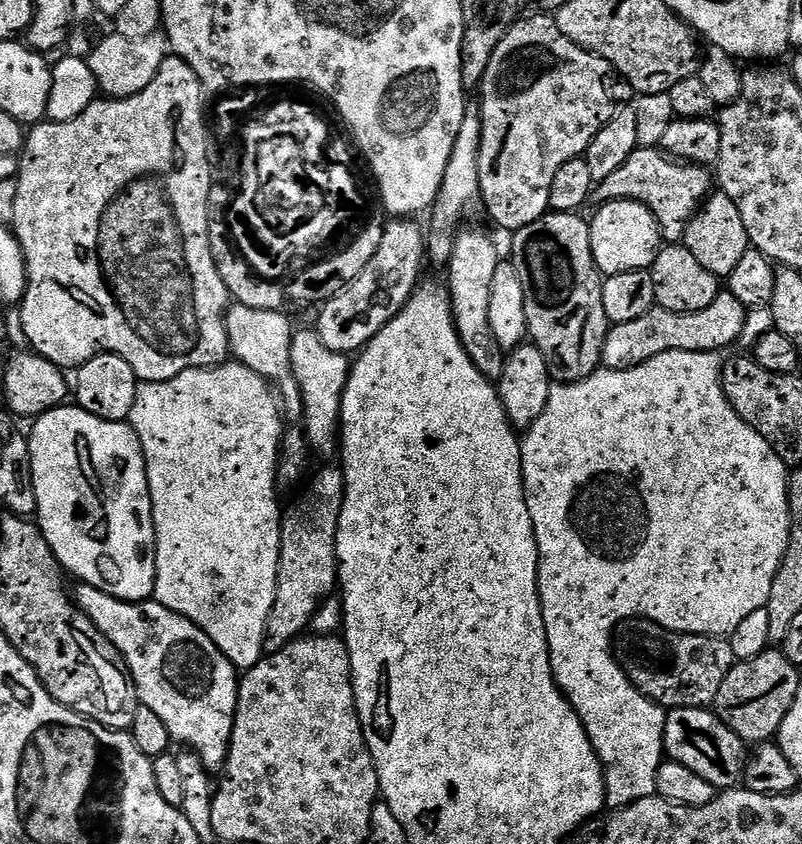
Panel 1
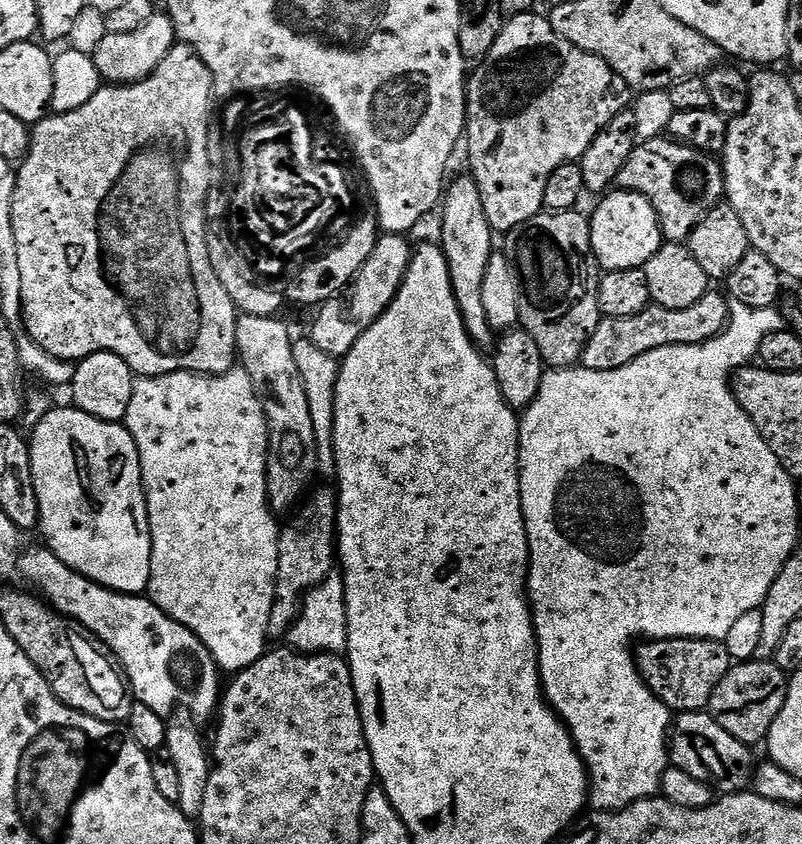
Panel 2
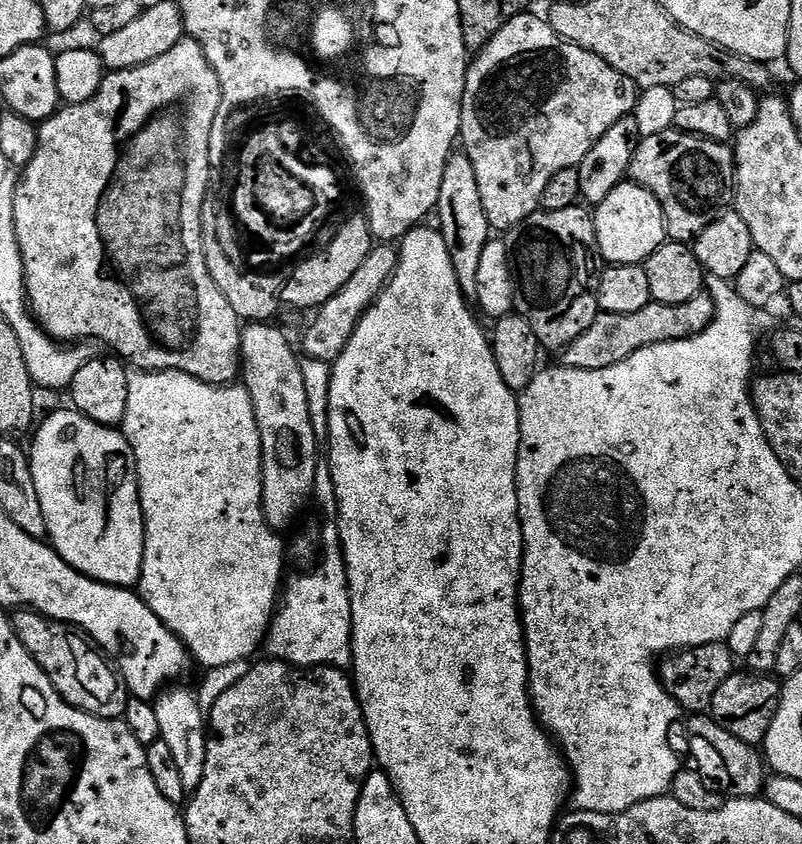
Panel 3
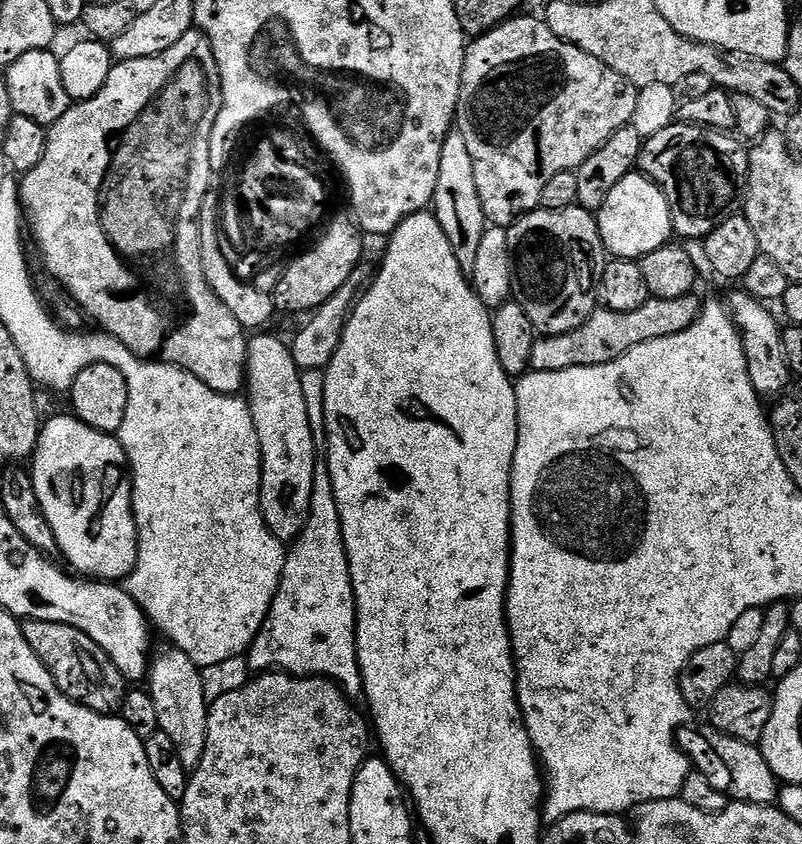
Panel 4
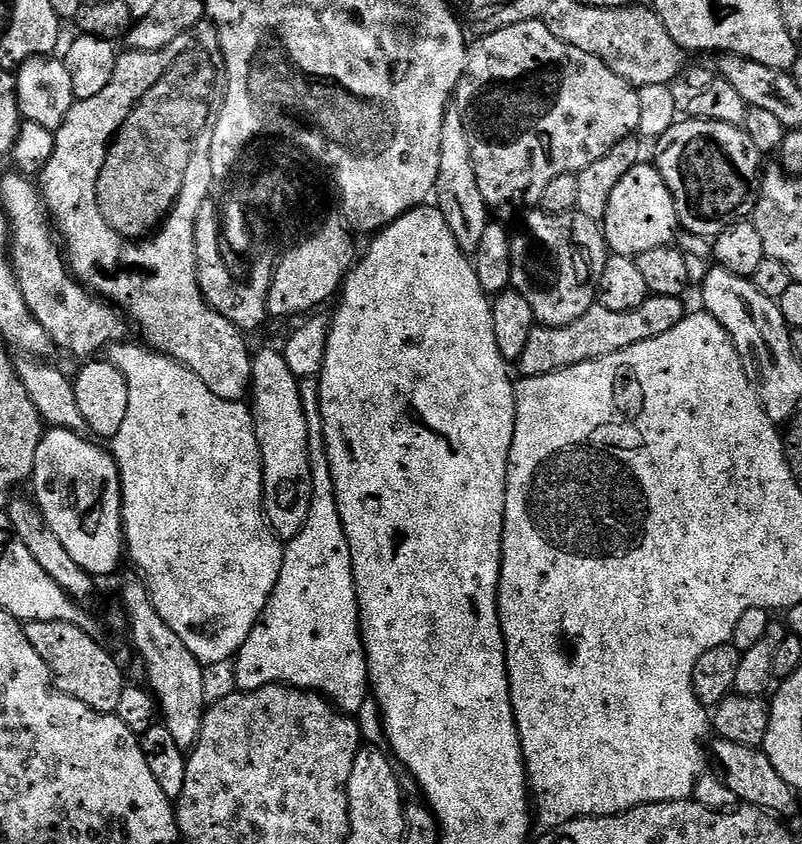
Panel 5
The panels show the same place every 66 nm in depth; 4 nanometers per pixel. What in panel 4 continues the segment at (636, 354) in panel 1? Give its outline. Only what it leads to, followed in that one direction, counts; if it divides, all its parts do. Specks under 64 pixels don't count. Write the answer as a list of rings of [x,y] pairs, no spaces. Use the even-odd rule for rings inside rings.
[[[693,294],[682,298],[649,298],[638,310],[615,312],[597,307],[592,317],[578,330],[570,330],[570,334],[561,336],[540,336],[534,342],[534,350],[530,354],[530,369],[533,372],[553,372],[554,370],[570,370],[574,366],[598,366],[606,362],[614,362],[614,358],[622,358],[634,346],[642,346],[642,342],[654,342],[654,338],[670,338],[670,334],[682,334],[700,316],[702,300]]]

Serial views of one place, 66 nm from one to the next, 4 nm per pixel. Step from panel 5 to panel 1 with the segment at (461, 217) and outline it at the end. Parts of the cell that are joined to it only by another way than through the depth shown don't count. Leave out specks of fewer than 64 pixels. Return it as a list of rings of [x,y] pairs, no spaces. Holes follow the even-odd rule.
[[[457,231],[456,241],[452,246],[452,253],[446,265],[448,271],[448,280],[446,287],[448,290],[448,299],[452,301],[452,317],[456,323],[456,333],[466,354],[470,356],[470,362],[478,368],[483,376],[489,380],[499,381],[502,370],[504,369],[505,349],[498,346],[494,338],[494,332],[490,330],[490,285],[494,282],[494,270],[502,262],[502,256],[496,253],[496,248],[492,245],[492,240],[484,232],[464,232]]]

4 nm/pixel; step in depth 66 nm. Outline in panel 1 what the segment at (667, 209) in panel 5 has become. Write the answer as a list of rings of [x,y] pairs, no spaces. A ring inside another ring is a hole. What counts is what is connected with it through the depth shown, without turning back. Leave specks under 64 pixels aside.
[[[610,200],[599,205],[593,216],[590,216],[588,230],[590,232],[590,246],[596,268],[601,277],[622,274],[626,270],[648,270],[651,269],[657,252],[662,247],[660,228],[656,225],[656,219],[650,210],[633,200]]]

